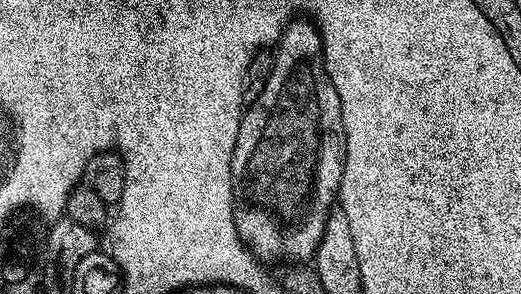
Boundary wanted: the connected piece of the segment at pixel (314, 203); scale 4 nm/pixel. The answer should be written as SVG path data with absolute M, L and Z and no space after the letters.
M296 18L288 23L283 34L279 36L277 50L274 52L273 69L269 73L269 81L265 81L265 89L261 89L261 97L257 97L257 101L249 104L243 112L243 118L239 121L237 145L231 162L231 188L235 194L237 233L244 245L254 253L255 258L263 265L270 265L269 263L295 265L300 261L314 260L315 248L323 236L323 224L333 210L333 197L338 196L339 193L341 164L345 161L345 153L347 152L347 138L339 122L339 98L337 93L331 90L331 82L323 69L323 38L317 34L314 26L308 23L307 27L306 22L308 23L306 18Z

